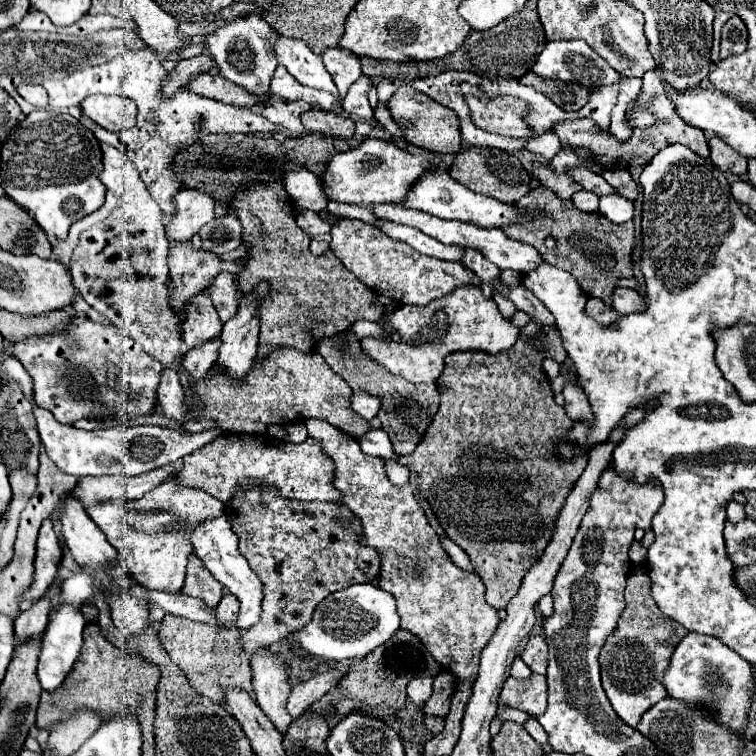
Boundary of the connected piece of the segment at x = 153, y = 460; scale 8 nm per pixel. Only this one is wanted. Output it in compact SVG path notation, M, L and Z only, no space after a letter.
M33 407L33 415L39 427L39 439L47 449L47 455L53 459L53 463L63 469L65 473L71 473L75 477L85 475L127 475L135 477L145 471L153 471L161 465L175 463L181 457L201 449L215 437L219 437L223 431L213 429L213 433L179 433L173 429L165 429L159 425L139 425L131 427L129 433L121 427L115 429L103 429L103 431L83 431L75 429L71 425L59 423L49 411Z

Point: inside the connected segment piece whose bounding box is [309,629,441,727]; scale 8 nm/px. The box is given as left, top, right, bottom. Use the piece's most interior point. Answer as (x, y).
(377, 685)

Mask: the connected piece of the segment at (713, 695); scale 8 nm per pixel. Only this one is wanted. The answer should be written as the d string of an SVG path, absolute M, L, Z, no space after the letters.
M687 633L671 655L663 685L667 689L667 697L701 705L719 725L729 727L731 733L745 733L755 695L755 673L743 657L725 647L719 639L701 633Z

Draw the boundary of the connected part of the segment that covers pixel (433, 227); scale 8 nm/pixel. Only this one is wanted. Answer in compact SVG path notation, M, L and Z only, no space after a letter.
M375 205L375 215L377 217L389 217L391 221L401 221L403 225L413 225L415 229L427 233L429 237L435 237L437 241L445 243L445 245L463 245L463 247L471 247L481 251L491 263L495 263L499 269L513 269L521 275L535 271L539 265L543 265L543 257L537 249L533 249L527 243L519 243L513 241L509 237L505 237L505 233L501 233L501 229L481 229L477 225L469 225L465 221L445 221L439 217L433 217L429 213L421 213L415 209L405 209L401 205Z

